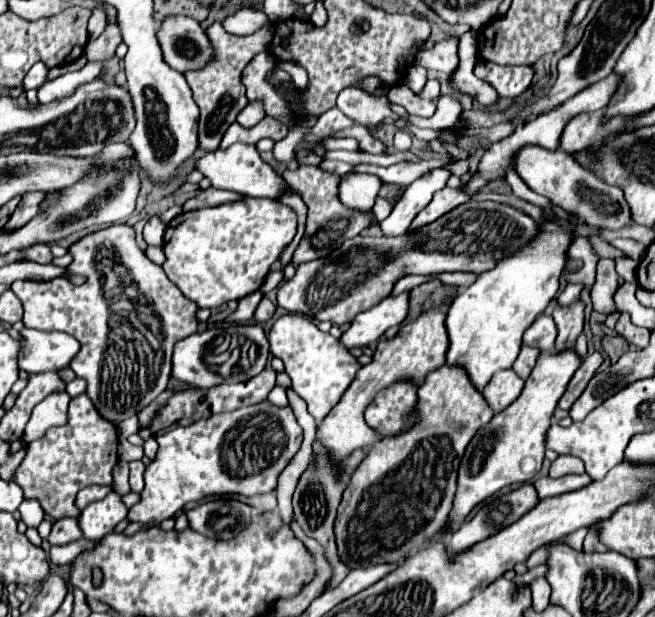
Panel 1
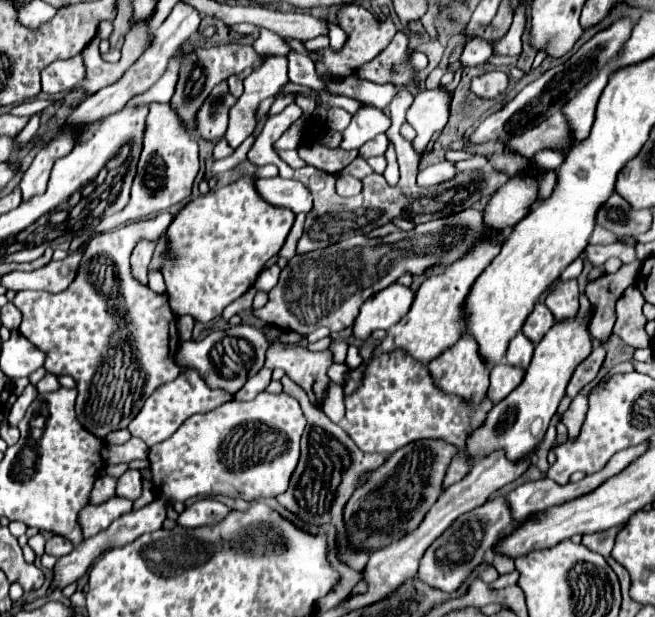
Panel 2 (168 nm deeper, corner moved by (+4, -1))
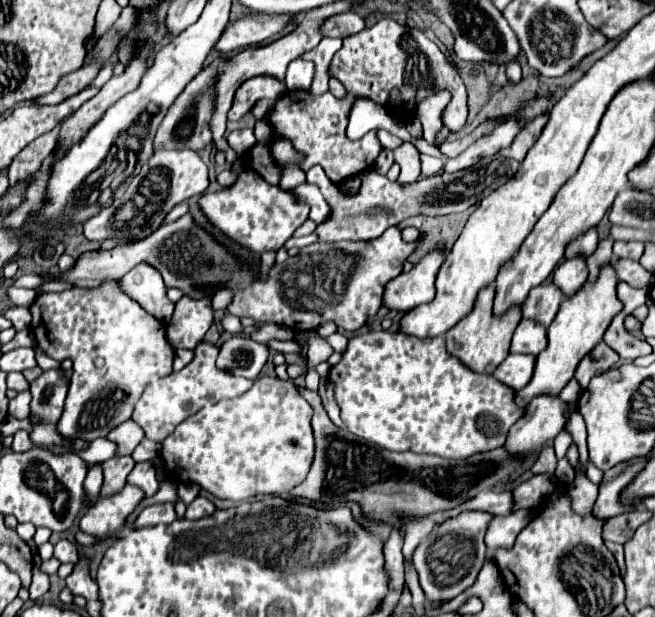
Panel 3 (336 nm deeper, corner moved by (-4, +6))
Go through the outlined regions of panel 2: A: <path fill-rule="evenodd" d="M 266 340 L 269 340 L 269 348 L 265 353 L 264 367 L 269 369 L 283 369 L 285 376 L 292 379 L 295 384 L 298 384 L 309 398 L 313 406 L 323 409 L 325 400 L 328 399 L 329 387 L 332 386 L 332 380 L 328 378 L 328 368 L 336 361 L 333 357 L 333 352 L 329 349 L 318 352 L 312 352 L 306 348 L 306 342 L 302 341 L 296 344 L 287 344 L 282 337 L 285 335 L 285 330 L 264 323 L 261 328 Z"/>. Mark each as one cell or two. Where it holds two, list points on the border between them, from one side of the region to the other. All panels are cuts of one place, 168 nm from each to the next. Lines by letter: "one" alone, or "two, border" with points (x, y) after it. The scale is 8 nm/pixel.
A: one

